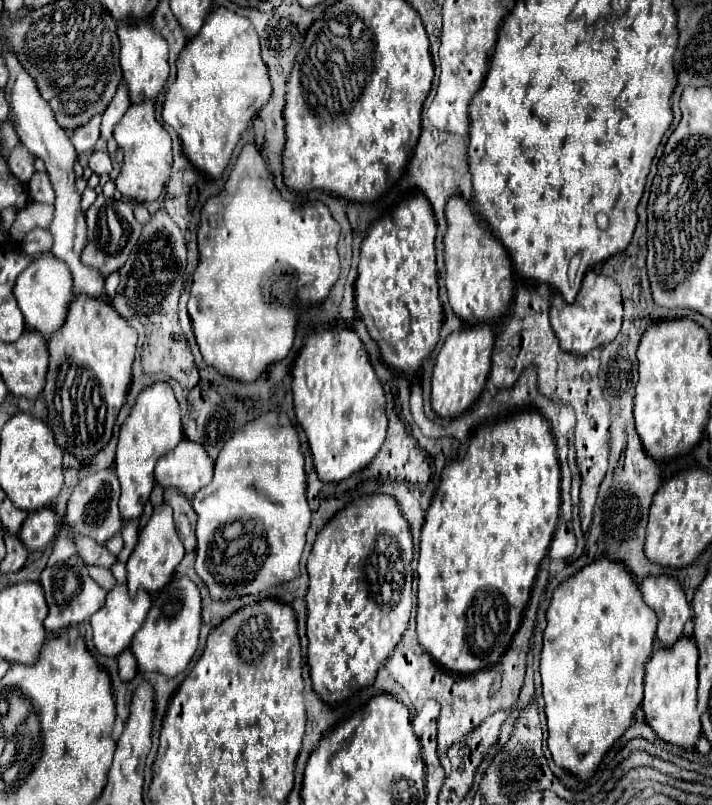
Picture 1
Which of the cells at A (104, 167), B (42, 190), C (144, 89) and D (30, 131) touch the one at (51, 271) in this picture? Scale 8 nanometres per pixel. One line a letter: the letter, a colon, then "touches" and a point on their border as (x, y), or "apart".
A: apart
B: apart
C: apart
D: touches (68, 269)

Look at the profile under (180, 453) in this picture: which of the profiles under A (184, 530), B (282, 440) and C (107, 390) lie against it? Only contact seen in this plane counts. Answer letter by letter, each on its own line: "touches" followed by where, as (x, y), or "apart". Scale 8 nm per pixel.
A: touches (178, 492)
B: touches (209, 482)
C: apart

